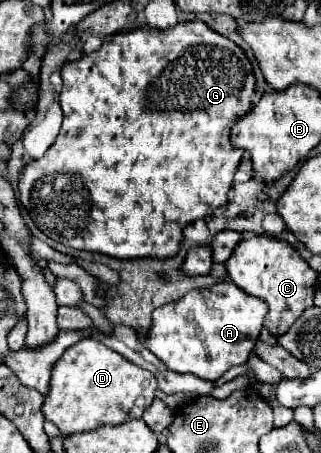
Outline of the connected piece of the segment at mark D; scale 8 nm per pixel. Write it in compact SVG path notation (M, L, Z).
M86 338L70 346L54 364L50 394L44 400L42 414L46 420L54 422L62 434L72 436L92 432L104 424L116 426L132 418L142 418L144 410L150 408L154 400L154 392L156 384L150 372L130 364L130 360L104 344Z

